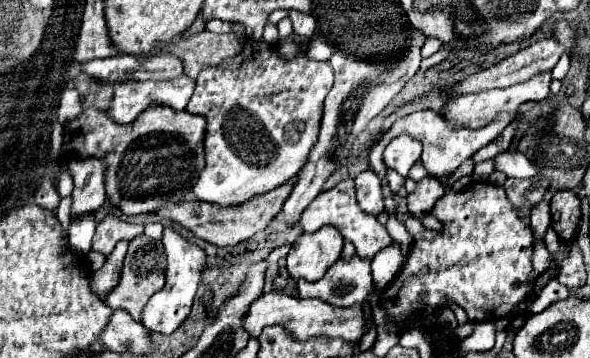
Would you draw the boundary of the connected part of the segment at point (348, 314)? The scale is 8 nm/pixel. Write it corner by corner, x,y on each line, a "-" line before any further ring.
285,292
263,294
261,298
257,298
251,304
251,308
243,320
245,330
255,338
261,334
261,330
265,326
275,326
275,324
291,330
291,334
301,342
305,342
305,338
317,338
317,336
349,338
353,342
359,342
361,336
367,332
367,318
363,314
363,302
357,302
357,304
347,306
347,308
339,308
339,306
331,306
331,304
317,300
317,298
303,300
303,298
289,296

